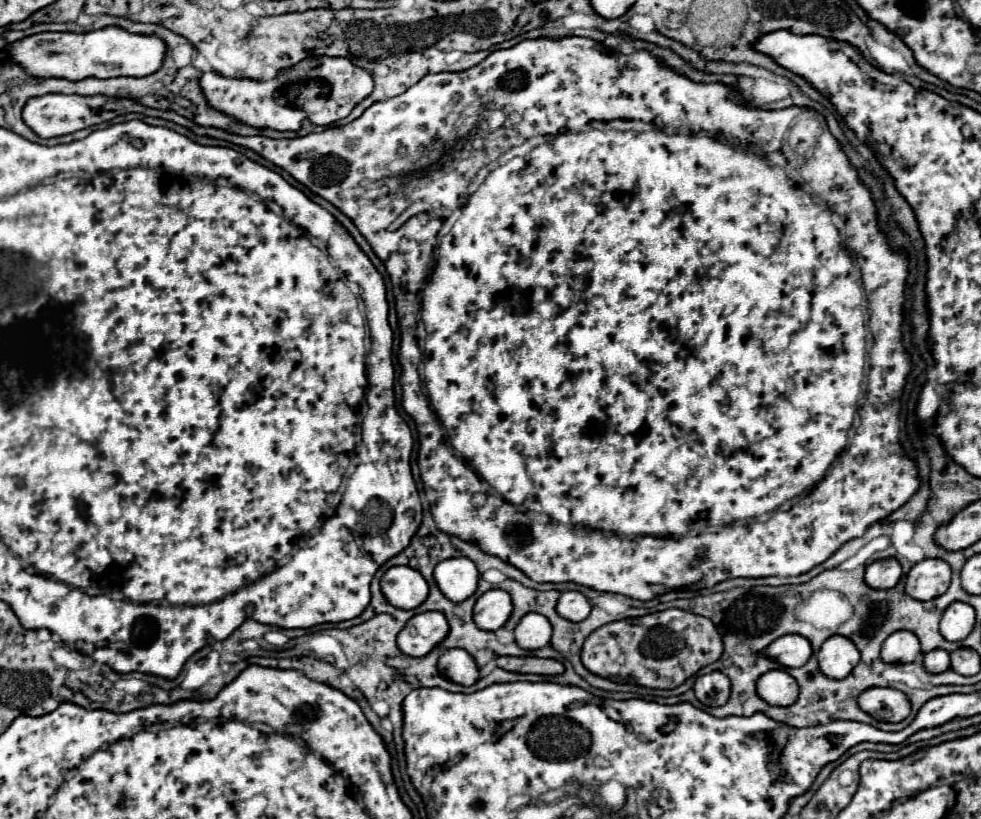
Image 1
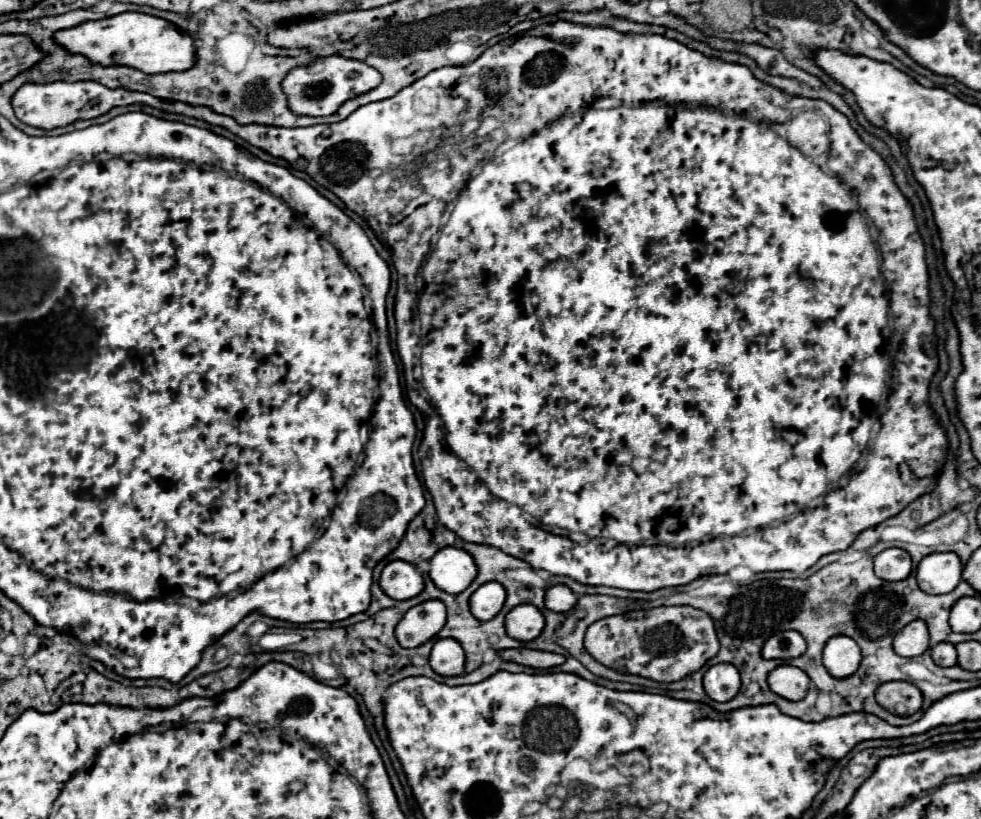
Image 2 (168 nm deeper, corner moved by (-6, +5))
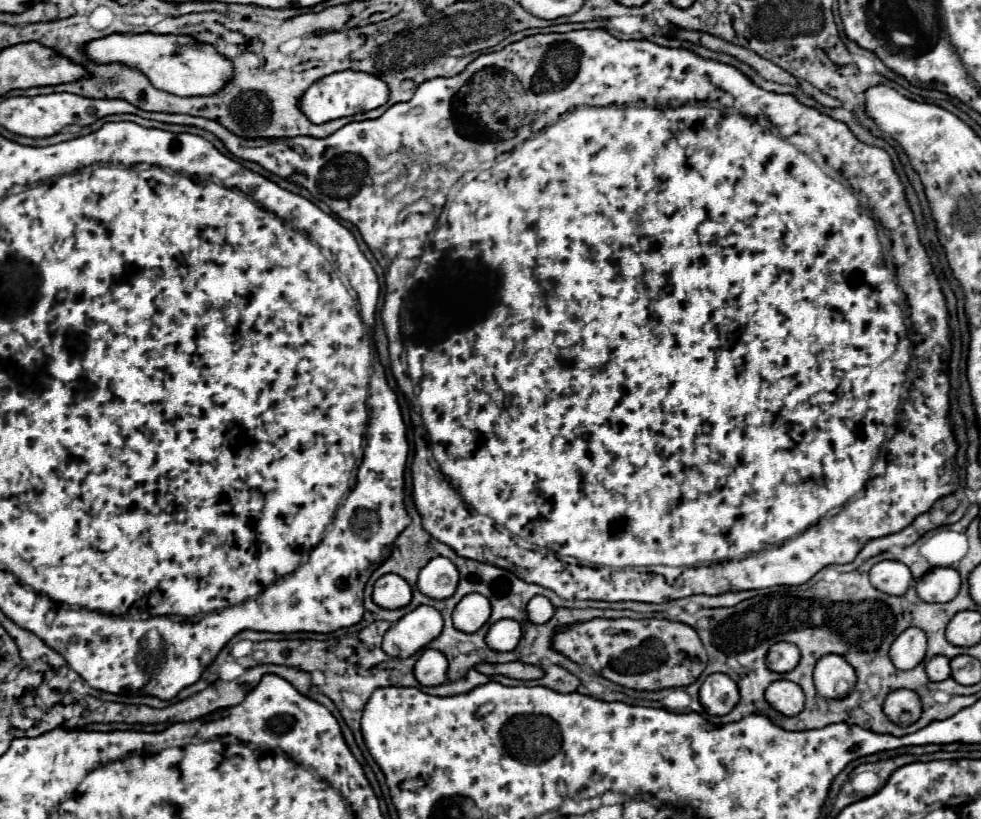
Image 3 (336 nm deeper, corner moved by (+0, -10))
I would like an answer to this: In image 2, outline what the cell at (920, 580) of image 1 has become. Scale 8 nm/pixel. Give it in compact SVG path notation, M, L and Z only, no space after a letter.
M954 552L930 554L922 558L916 572L918 586L928 594L948 594L962 580L962 562Z

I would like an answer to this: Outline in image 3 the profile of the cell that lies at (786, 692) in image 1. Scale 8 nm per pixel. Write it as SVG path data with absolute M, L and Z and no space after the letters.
M774 681L766 689L766 701L782 715L798 715L804 709L804 691L792 681Z

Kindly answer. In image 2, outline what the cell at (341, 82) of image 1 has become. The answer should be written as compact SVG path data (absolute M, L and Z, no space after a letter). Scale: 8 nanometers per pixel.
M326 56L326 58L316 58L310 66L298 66L292 68L284 80L282 80L282 90L288 98L288 108L298 114L298 116L330 116L334 114L346 100L356 98L372 88L376 88L382 82L382 76L376 68L344 58L344 56Z

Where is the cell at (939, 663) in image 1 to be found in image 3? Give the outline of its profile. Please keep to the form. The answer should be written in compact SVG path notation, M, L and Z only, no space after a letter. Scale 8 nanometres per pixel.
M936 655L926 663L926 673L930 681L944 681L950 677L950 659L944 655Z

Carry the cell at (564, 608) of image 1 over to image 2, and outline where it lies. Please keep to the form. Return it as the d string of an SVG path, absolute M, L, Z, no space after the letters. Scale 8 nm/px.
M550 586L546 590L546 608L552 612L568 612L578 604L578 596L568 586Z

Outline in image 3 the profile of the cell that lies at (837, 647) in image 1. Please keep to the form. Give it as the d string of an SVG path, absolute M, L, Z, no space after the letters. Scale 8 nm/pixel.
M824 655L814 667L814 685L818 695L826 699L836 699L836 683L846 681L850 685L856 683L856 673L848 665L848 661L840 655Z

